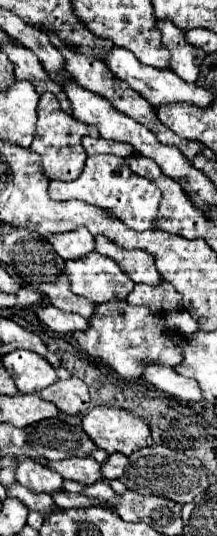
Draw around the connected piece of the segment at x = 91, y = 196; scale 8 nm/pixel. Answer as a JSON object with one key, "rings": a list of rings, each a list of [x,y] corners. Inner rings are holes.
{"rings":[[[97,154],[97,156],[87,158],[83,174],[73,182],[51,180],[49,196],[53,200],[83,200],[91,206],[97,206],[103,210],[113,210],[117,214],[117,218],[133,230],[153,228],[157,210],[159,210],[159,202],[161,202],[159,188],[153,182],[149,182],[147,178],[133,174],[127,168],[125,160],[119,156],[113,156],[113,154]]]}

